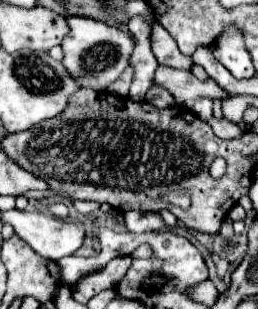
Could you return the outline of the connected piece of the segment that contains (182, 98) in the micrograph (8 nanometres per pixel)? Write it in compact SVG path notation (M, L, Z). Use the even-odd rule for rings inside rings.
M160 65L154 73L154 85L170 91L174 95L176 103L184 105L188 109L192 109L192 105L198 97L224 99L224 93L220 93L220 87L212 79L198 81L190 71L182 71L182 69L174 69L174 67Z

